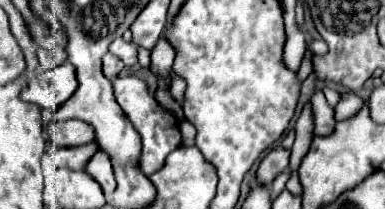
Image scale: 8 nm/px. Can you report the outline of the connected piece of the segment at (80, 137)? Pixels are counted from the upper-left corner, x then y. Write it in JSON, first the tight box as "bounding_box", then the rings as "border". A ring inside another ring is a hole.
{"bounding_box":[43,120,95,146],"border":[[[53,120],[45,122],[43,126],[47,142],[53,142],[57,146],[81,146],[89,144],[95,138],[95,132],[89,124],[83,124],[83,120]]]}

